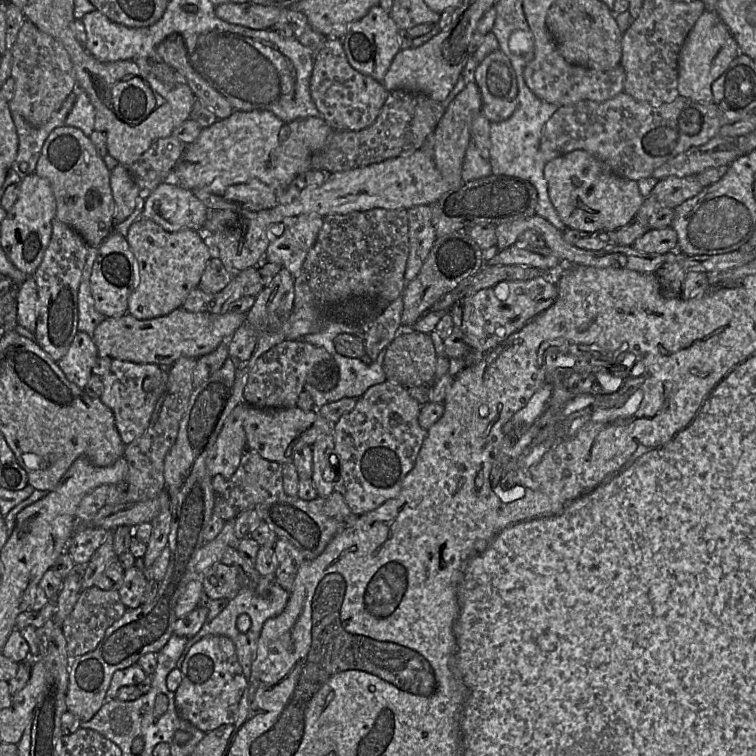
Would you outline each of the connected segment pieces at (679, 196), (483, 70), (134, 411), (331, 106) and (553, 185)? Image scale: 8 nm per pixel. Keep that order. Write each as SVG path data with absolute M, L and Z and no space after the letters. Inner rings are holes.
M697 175L682 178L669 176L659 180L650 195L653 195L663 205L676 208L697 195L702 189Z
M498 49L478 63L475 82L482 95L482 112L491 123L512 115L518 104L518 85L506 54Z
M112 359L109 372L102 377L103 392L100 400L113 412L115 426L124 445L128 445L141 437L148 428L156 403L166 390L168 369L157 364ZM145 378L157 379L153 391L144 391L143 382Z
M327 38L323 47L314 55L310 93L320 116L333 130L337 131L360 131L372 125L388 95L382 82L358 72L350 65L344 51L343 41L340 38Z
M574 150L548 161L544 176L549 199L567 228L585 232L616 231L634 219L644 201L637 181L614 174L585 150Z

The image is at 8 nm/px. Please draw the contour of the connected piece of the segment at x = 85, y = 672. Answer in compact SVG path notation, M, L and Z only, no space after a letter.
M282 267L271 284L264 287L256 295L254 305L246 313L245 323L235 331L229 341L228 357L223 366L202 384L194 387L185 413L180 421L176 441L164 460L165 488L170 497L171 511L171 527L167 543L170 550L170 559L165 576L159 582L158 592L151 602L144 603L135 609L127 609L125 614L107 629L103 639L94 651L71 659L66 706L67 711L75 715L80 721L86 722L91 720L104 702L106 702L106 693L109 689L112 676L116 671L132 666L140 657L147 653L158 653L174 634L174 624L178 619L175 614L175 607L187 584L194 578L198 578L198 575L195 573L196 556L205 544L203 540L205 526L207 526L214 509L215 499L212 476L207 471L206 458L226 418L238 404L244 401L244 387L257 359L275 345L286 340L286 337L280 330L280 324L282 319L287 317L293 310L294 299L294 278L286 268Z

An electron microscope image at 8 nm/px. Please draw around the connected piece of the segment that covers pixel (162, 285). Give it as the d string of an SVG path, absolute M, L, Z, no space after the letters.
M138 218L128 230L127 241L136 259L136 287L128 299L128 312L140 320L165 316L181 308L189 292L198 288L213 250L201 231L168 232L156 222Z

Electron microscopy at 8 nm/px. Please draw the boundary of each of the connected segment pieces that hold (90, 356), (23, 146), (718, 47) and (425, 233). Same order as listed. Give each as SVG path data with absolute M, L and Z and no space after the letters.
M78 331L67 353L57 363L66 378L83 389L92 375L98 356L93 339L87 333Z
M73 91L63 102L61 108L41 127L33 127L19 114L11 113L18 137L18 150L11 164L11 170L20 168L22 171L26 171L26 176L35 172L36 164L46 139L54 129L65 125L66 118L75 101L76 94Z
M705 10L689 32L678 60L678 91L695 102L713 102L712 84L740 54L739 46L716 11Z
M419 205L408 210L409 255L404 273L405 285L419 273L435 240L430 205Z

